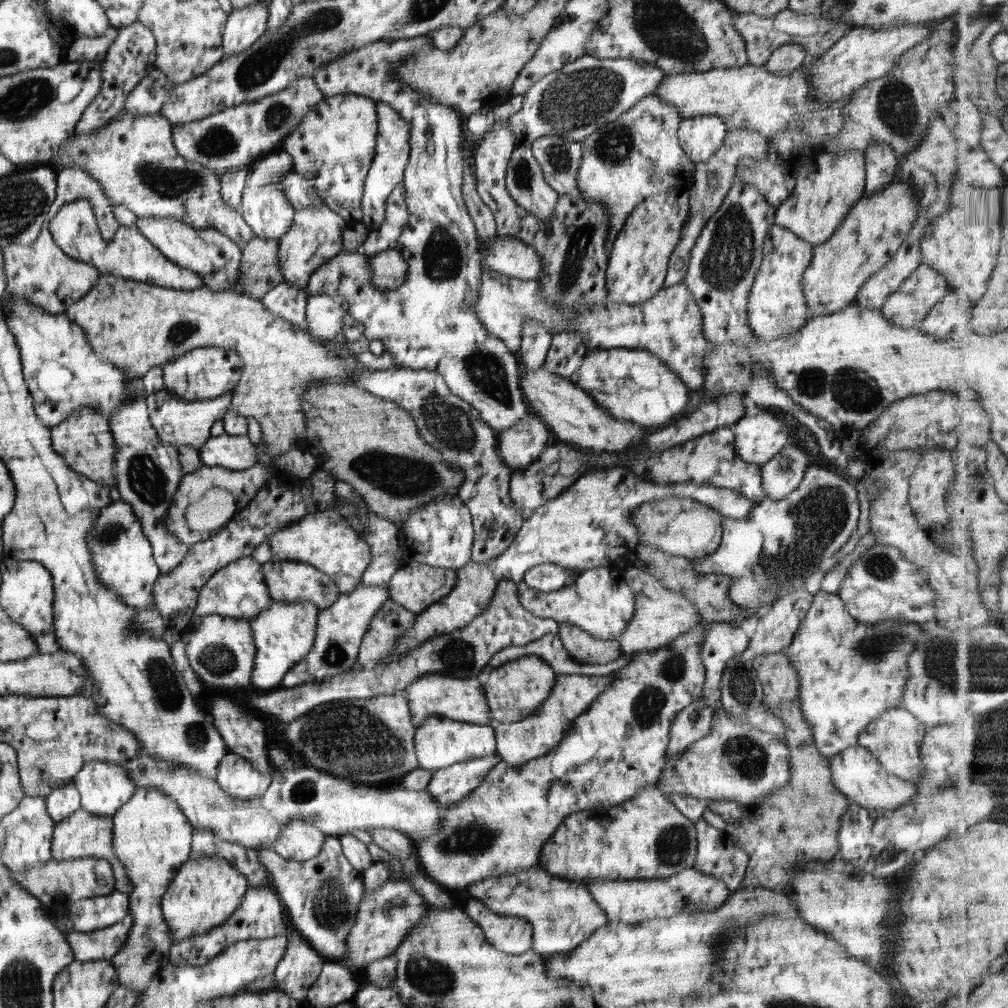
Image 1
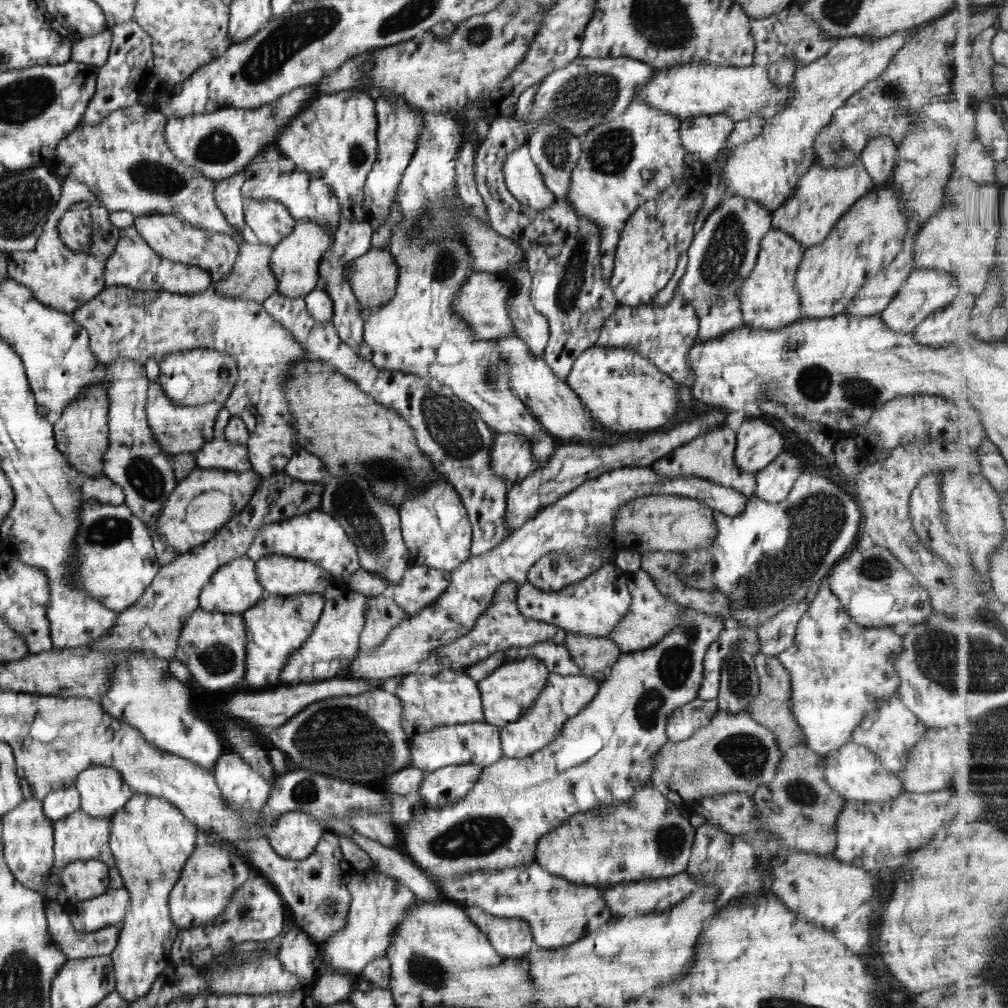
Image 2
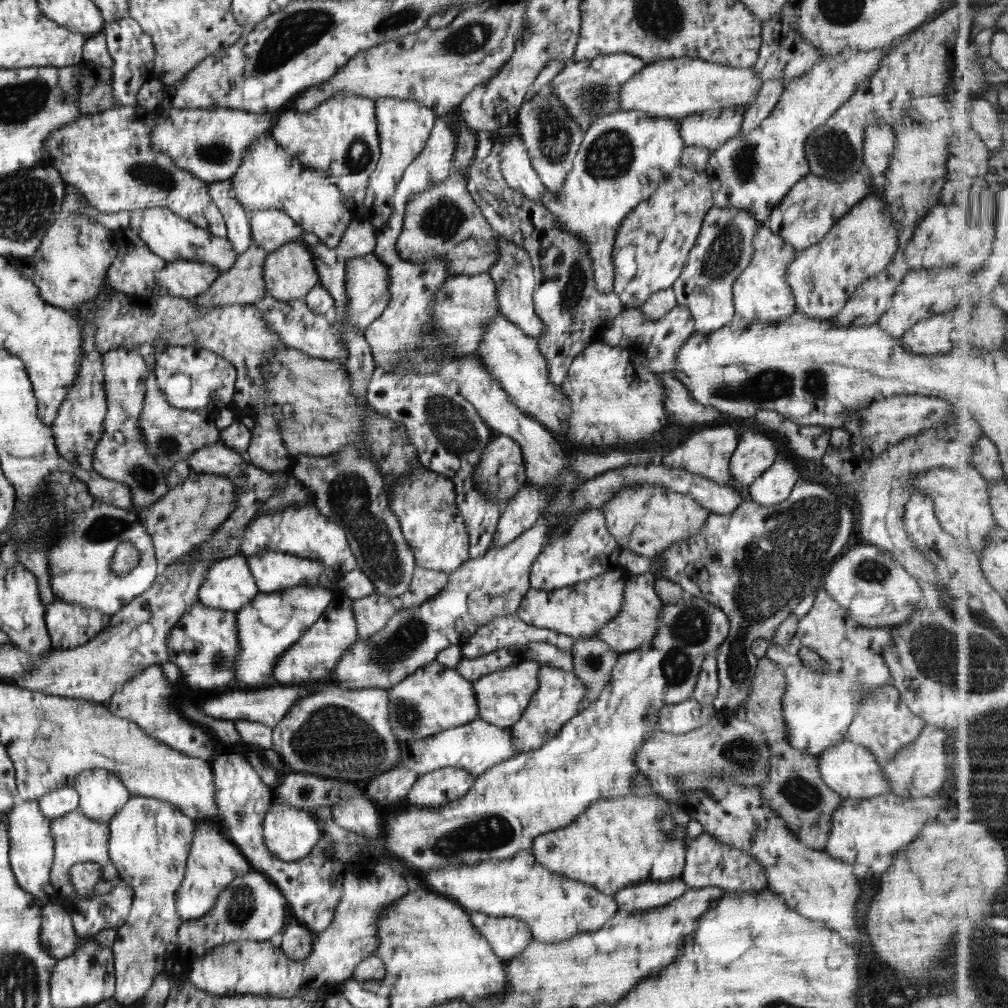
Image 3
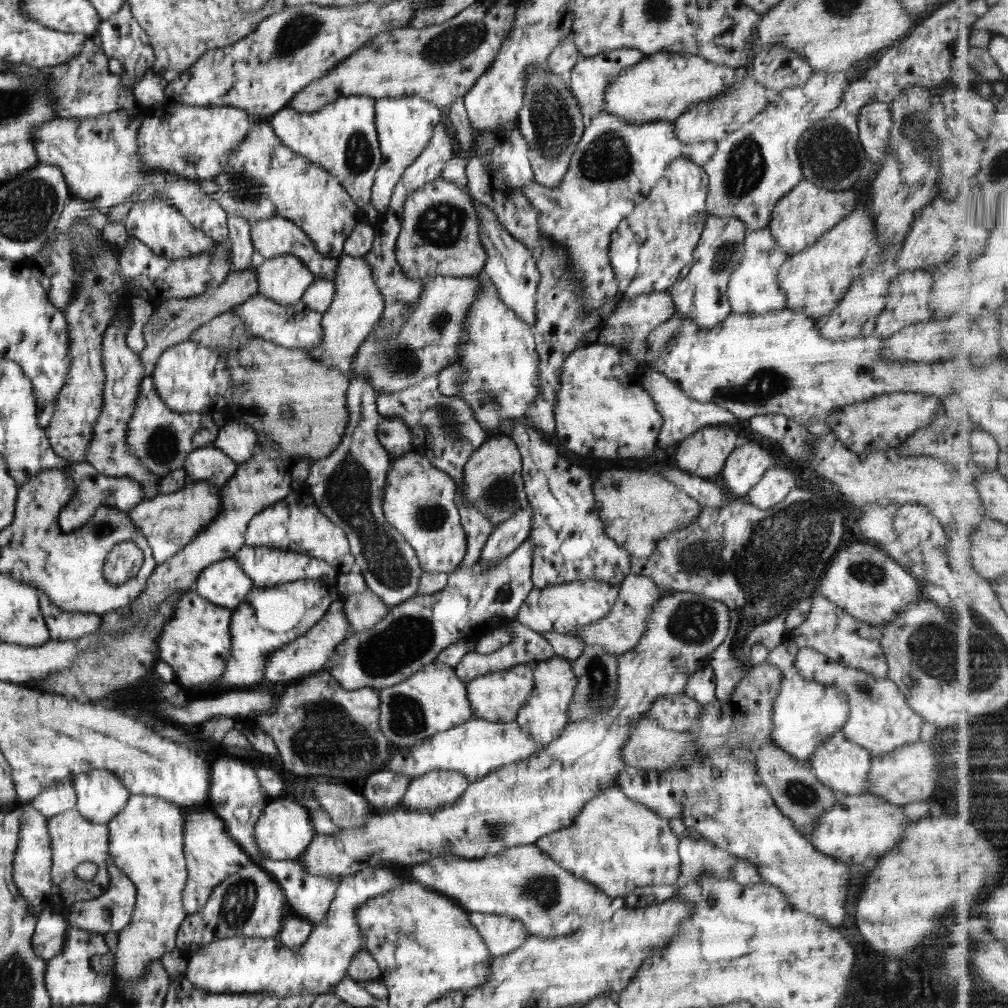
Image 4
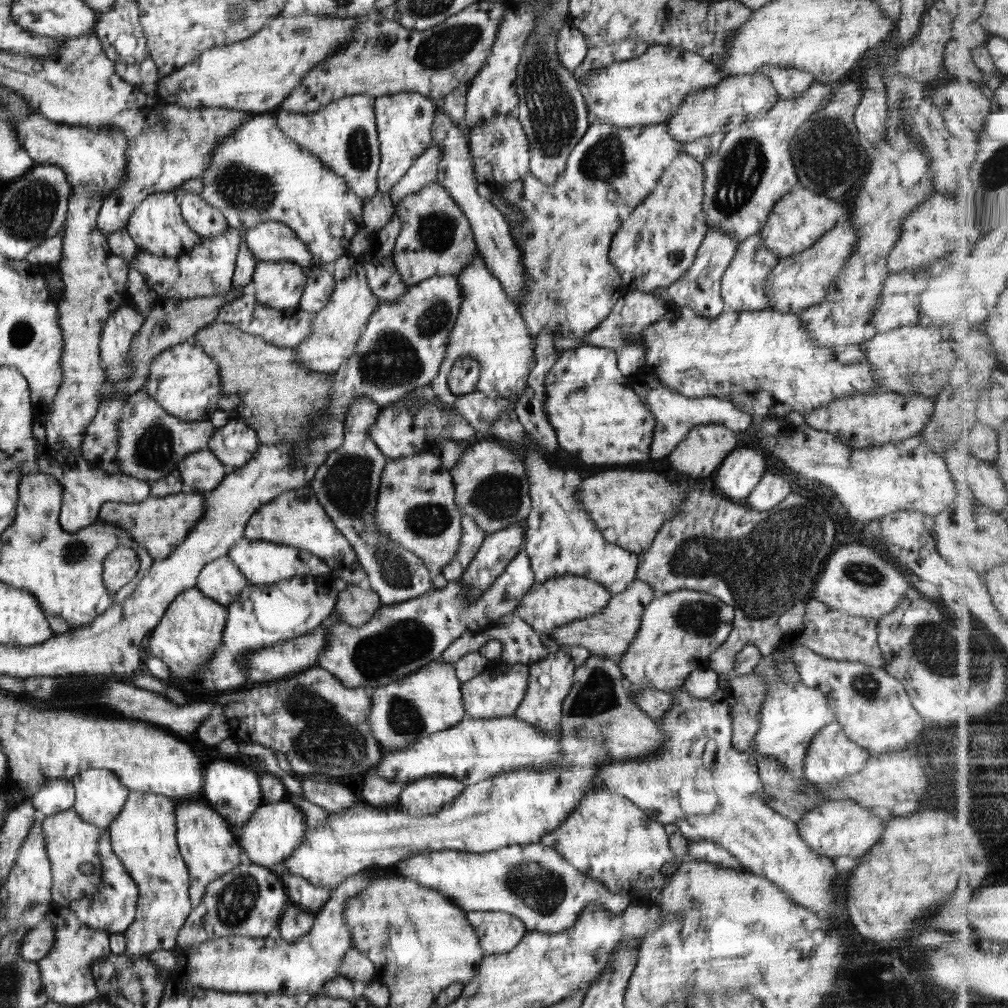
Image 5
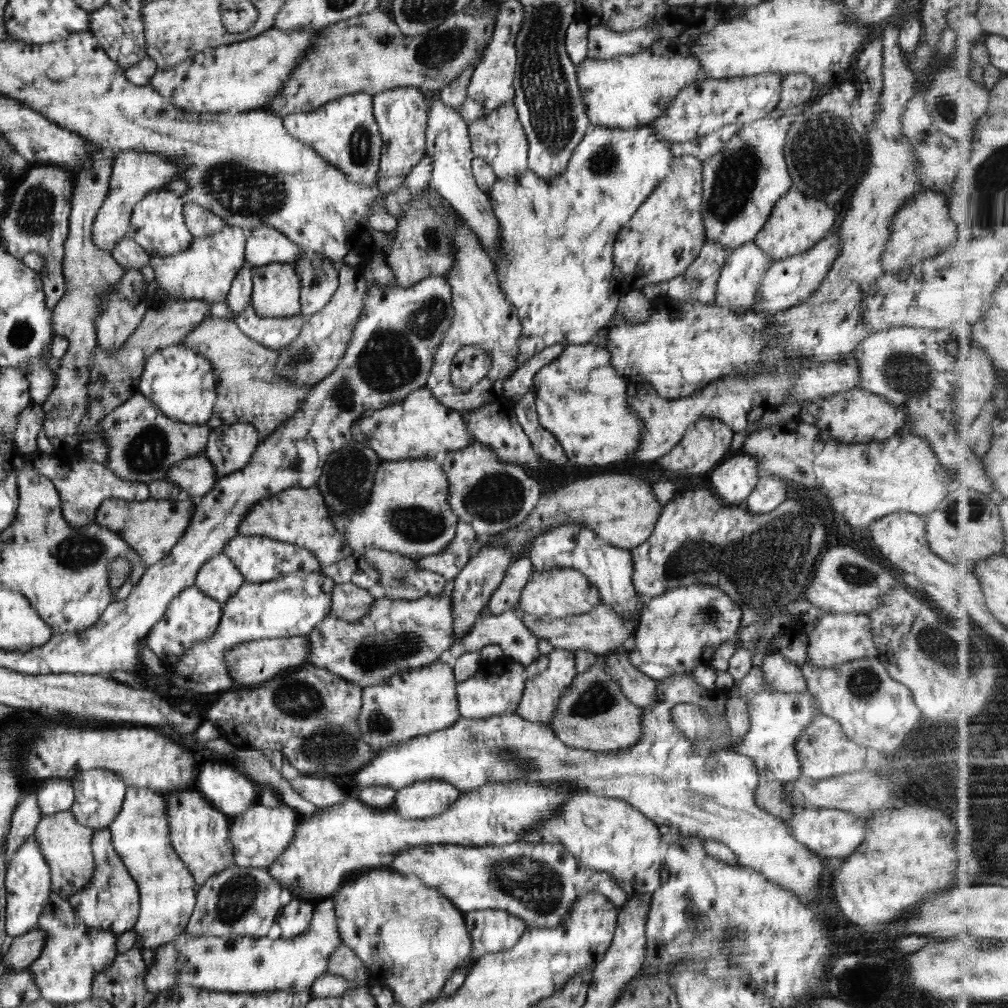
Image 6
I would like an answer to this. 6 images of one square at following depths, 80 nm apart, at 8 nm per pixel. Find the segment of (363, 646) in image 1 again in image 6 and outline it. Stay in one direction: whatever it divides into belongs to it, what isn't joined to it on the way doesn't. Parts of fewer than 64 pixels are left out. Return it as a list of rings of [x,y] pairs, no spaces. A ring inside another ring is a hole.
[[[351,583],[334,584],[330,597],[332,603],[329,615],[350,622],[365,616],[374,599],[367,589]]]

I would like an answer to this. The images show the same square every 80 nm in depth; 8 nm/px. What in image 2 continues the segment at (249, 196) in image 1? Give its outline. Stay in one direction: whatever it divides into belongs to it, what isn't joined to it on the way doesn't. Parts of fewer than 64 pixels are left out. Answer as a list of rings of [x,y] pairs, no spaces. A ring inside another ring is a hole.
[[[243,198],[243,209],[244,223],[265,246],[275,247],[295,224],[283,204],[273,199]]]

